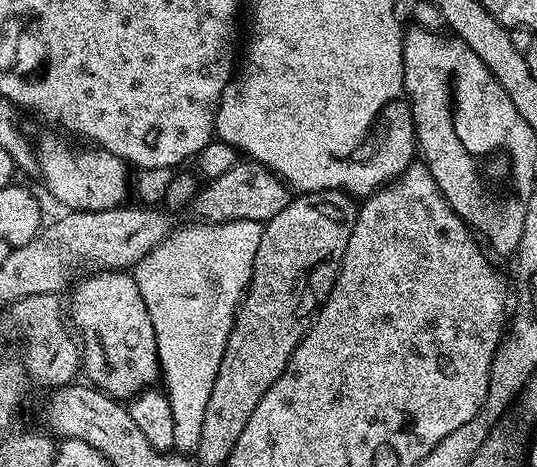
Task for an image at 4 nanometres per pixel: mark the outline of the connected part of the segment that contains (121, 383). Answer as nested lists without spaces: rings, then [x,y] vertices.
[[[97,271],[86,277],[89,277],[86,281],[78,280],[72,286],[68,294],[69,301],[67,297],[67,317],[79,338],[84,376],[89,376],[86,377],[88,384],[103,390],[110,397],[132,399],[145,389],[156,386],[161,377],[161,364],[157,361],[155,327],[151,327],[151,315],[147,315],[143,295],[139,295],[139,287],[128,272]]]

